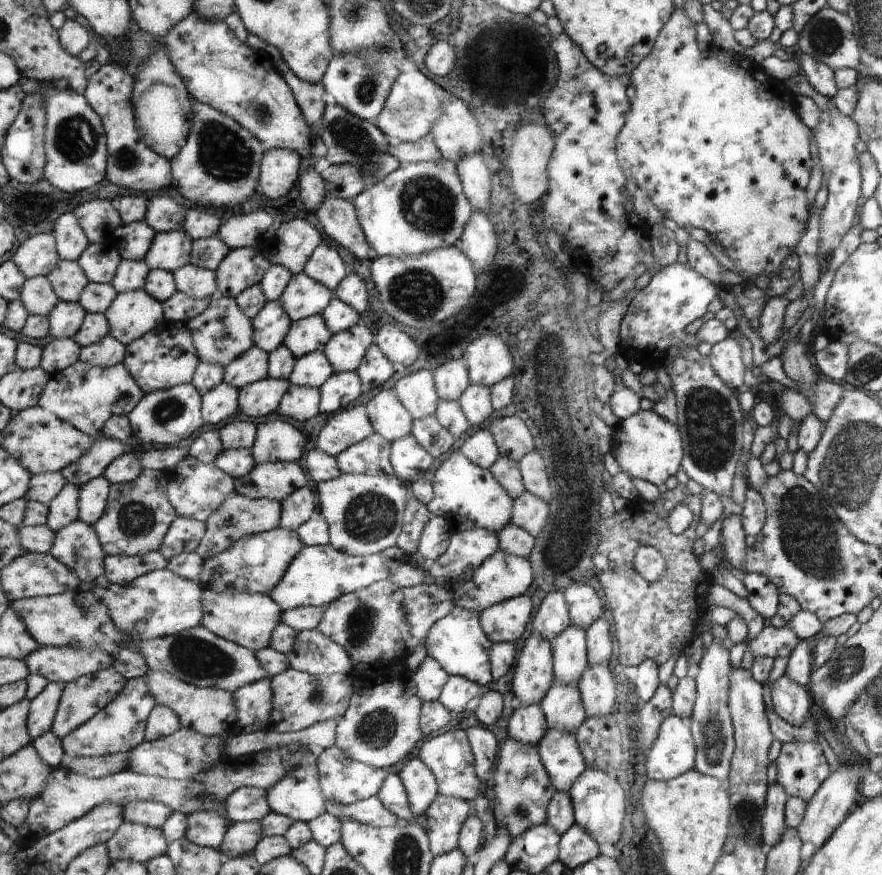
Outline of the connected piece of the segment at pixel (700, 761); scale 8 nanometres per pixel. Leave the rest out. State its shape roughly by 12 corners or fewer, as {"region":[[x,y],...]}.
{"region":[[728,648],[693,671],[694,768],[726,780],[735,748]]}

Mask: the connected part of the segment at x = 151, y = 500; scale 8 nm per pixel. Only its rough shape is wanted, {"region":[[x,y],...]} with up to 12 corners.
{"region":[[161,470],[113,484],[108,555],[161,551],[179,517]]}

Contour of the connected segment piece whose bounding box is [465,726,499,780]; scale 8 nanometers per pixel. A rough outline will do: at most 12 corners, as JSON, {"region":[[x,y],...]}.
{"region":[[470,727],[478,780],[489,779],[498,759],[498,742],[490,730]]}

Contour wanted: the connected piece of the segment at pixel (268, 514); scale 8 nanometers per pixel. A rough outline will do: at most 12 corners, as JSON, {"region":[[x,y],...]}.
{"region":[[235,493],[207,520],[198,554],[281,526],[281,503]]}

